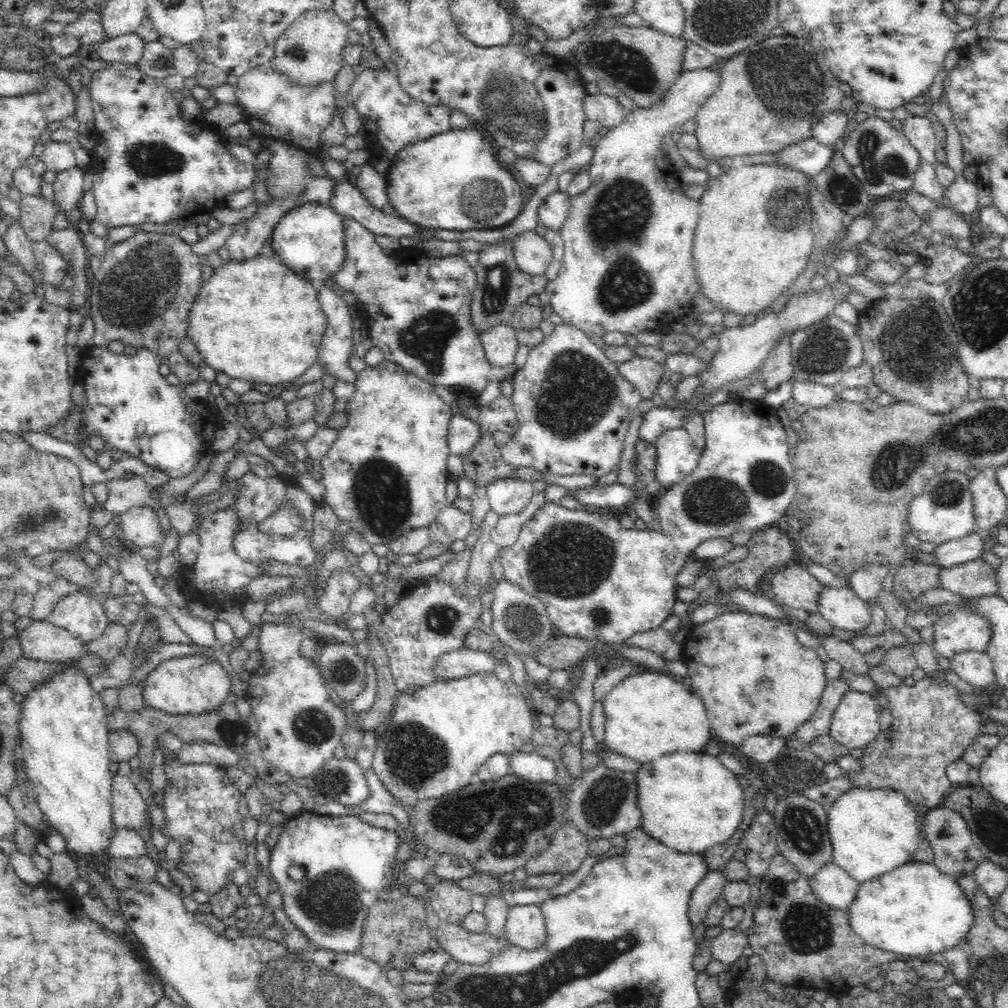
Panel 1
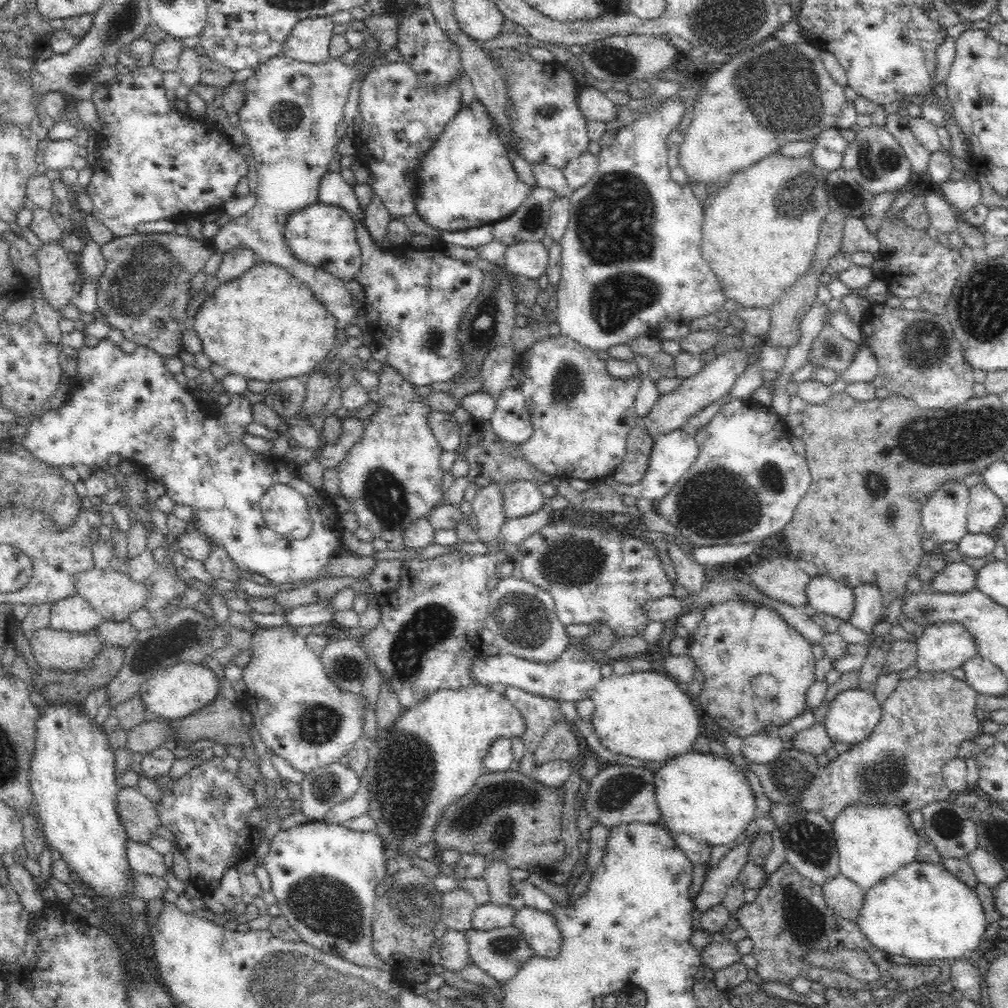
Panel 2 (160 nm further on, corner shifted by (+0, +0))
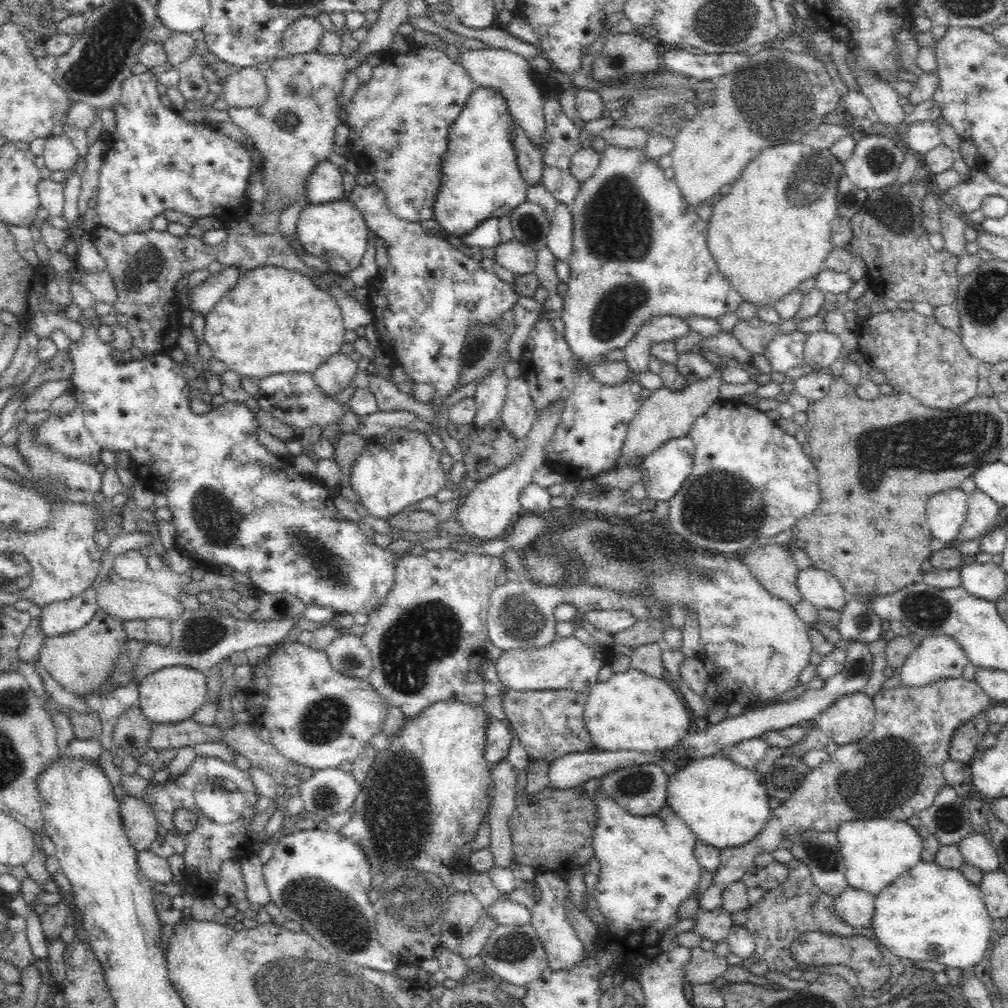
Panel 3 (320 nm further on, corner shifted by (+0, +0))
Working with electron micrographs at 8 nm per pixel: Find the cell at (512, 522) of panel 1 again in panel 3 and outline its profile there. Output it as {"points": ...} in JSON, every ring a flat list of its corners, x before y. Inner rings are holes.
{"points":[[416,550,408,554,400,556,398,568,395,570,396,582,392,590,388,593,385,601,379,609,369,614,369,621,364,626,364,633,361,636,363,643,371,652,372,670,369,674,370,684,374,690,382,695,382,699,387,705,398,707,406,718,411,719,418,716,422,710,436,704,436,702,450,702,450,700,458,700,462,703,470,703,470,705,481,705,485,700,484,678,478,673,478,666,485,655,484,646,489,638,489,630,487,629,487,618,489,615,489,598,494,592,497,575,505,568,502,559,496,556,486,554,474,554,474,552,462,553,457,550]]}

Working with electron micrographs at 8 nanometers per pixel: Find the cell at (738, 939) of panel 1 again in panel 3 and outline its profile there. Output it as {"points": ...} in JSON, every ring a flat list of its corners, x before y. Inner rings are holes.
{"points":[[692,948,690,961,683,967,683,984,693,987,695,984,712,983,716,978,723,977,728,967,725,958,720,958,713,950]]}

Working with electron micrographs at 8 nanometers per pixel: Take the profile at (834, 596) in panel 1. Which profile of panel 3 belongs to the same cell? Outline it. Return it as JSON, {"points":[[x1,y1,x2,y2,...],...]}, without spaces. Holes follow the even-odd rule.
{"points":[[812,566,798,570,796,586,803,600,811,602,817,609,841,611,849,597,833,574]]}

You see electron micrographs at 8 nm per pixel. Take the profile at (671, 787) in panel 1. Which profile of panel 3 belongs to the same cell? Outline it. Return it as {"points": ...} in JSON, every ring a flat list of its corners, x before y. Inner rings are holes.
{"points":[[721,754,688,759,687,763,678,768,677,774,669,776,667,786,667,804,698,838,694,854,703,872,716,872,721,863,721,849,737,847,753,841,766,826,773,811,769,805,769,797,760,775,753,769,747,769]]}

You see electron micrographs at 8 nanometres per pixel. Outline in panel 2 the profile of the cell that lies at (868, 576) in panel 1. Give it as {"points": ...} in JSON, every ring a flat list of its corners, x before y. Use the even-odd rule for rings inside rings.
{"points":[[861,584,853,588,854,610,846,618,858,630,872,633,874,626,881,622,884,614,883,598,878,587,872,584]]}

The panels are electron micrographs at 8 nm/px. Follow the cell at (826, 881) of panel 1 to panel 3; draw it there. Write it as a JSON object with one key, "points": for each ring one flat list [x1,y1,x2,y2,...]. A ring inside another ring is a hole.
{"points":[[848,886,834,900,836,912,842,921,853,928,871,928,874,920,875,897,866,891]]}

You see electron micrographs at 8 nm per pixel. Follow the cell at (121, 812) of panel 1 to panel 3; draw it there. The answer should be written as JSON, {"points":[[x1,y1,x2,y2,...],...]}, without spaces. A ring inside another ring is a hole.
{"points":[[126,795,119,804,119,815,129,843,136,852,149,850,157,838,158,819,142,797]]}

